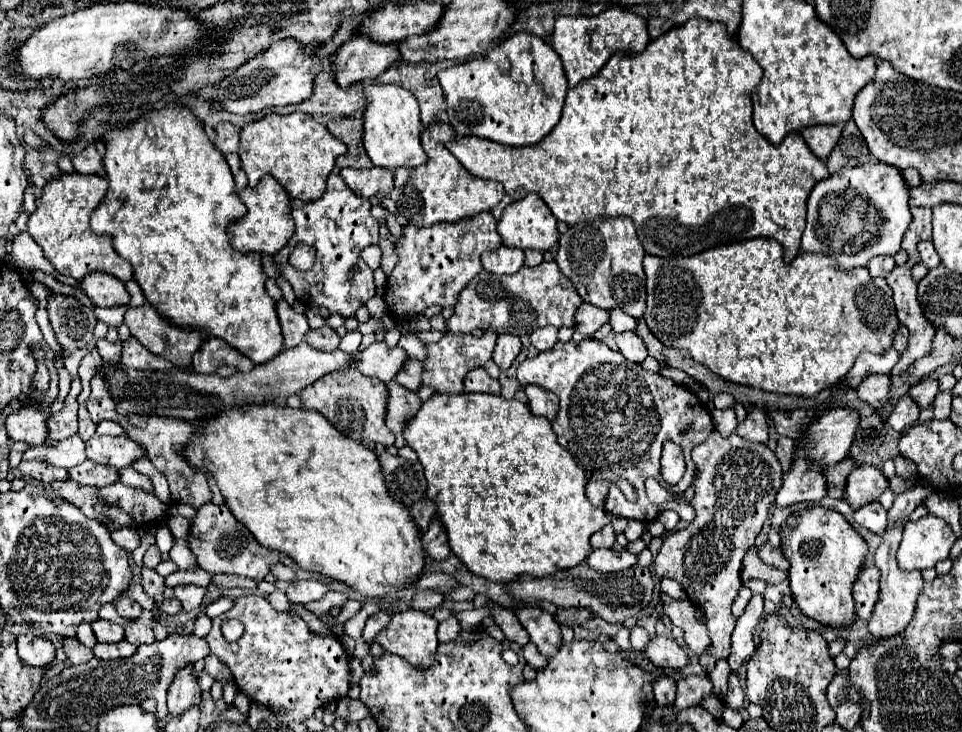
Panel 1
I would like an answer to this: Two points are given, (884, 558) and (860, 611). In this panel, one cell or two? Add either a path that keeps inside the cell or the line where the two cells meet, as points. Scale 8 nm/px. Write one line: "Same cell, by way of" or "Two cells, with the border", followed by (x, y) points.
Two cells, with the border (869, 622), (874, 617), (872, 612), (875, 603), (877, 602), (880, 589), (880, 571), (876, 568), (876, 566), (872, 564)

